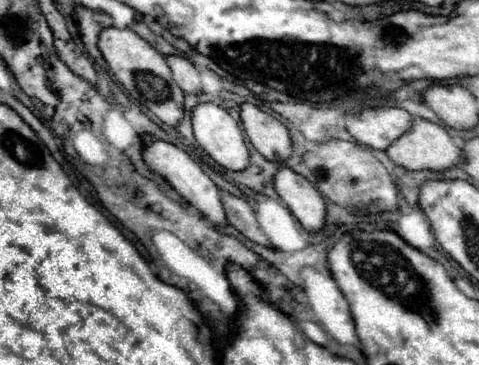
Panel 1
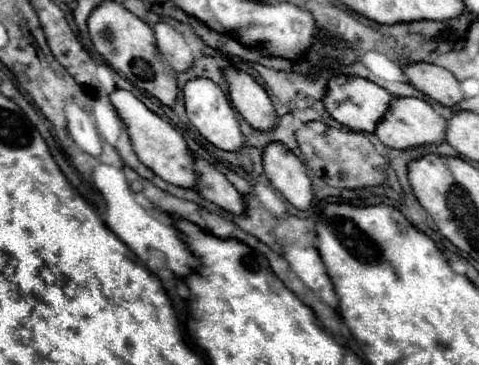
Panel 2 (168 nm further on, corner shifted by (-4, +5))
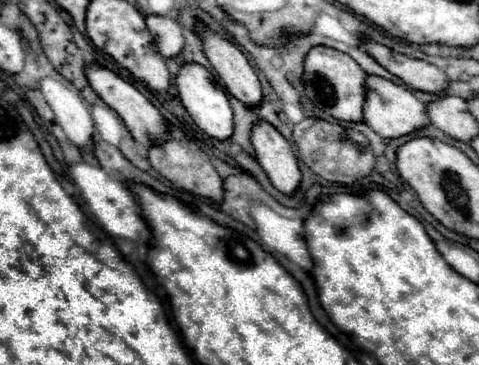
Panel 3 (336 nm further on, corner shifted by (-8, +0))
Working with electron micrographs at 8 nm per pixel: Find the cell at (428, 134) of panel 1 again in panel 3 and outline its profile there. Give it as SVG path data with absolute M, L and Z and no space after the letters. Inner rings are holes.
M368 77L368 99L364 105L364 123L374 129L384 139L396 139L402 135L410 135L418 129L424 129L430 119L426 113L426 105L414 97L412 91L394 85L392 81L386 81L382 77Z

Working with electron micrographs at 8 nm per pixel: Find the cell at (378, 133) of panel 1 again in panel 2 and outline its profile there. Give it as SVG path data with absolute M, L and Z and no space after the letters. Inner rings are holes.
M332 74L328 78L326 84L326 94L324 94L324 108L326 112L338 120L340 124L344 124L350 130L356 132L374 132L378 120L382 120L382 116L386 114L386 110L390 108L390 100L392 94L388 90L384 90L382 86L360 78L360 76L346 76L346 74Z

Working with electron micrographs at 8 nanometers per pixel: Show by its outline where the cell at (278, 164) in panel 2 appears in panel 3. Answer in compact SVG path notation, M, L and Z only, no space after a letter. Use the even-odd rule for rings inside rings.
M258 123L252 129L252 145L272 185L284 195L294 195L300 187L302 173L290 143L270 123Z

